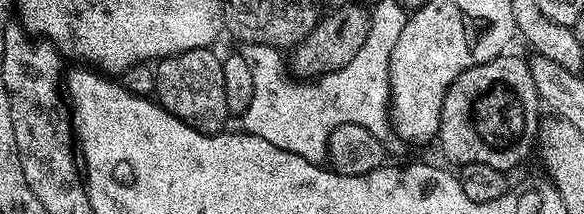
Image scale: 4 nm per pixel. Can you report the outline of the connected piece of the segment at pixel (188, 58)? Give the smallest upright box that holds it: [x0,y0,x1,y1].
[154,47,231,135]

